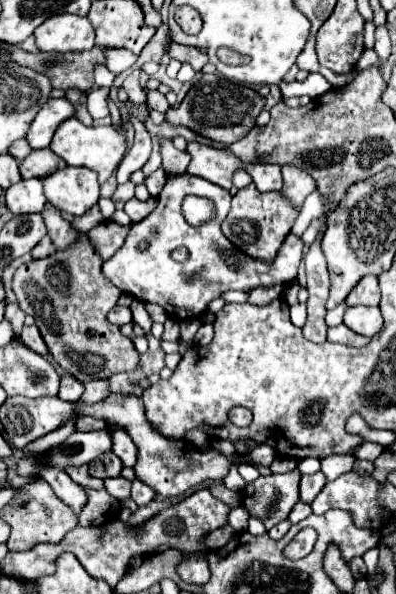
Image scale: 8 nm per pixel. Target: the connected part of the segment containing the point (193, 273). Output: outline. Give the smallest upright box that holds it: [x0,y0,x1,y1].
[103,173,303,319]

